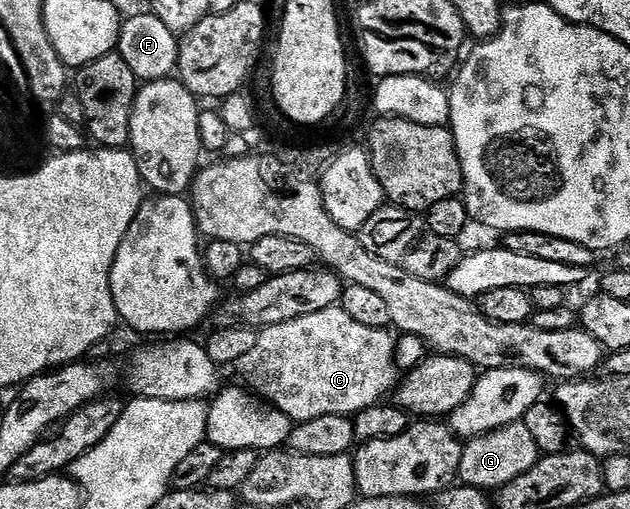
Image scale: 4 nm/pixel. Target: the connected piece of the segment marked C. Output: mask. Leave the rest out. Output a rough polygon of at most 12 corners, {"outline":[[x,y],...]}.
{"outline":[[341,305],[258,331],[241,382],[295,424],[395,390],[395,336]]}

